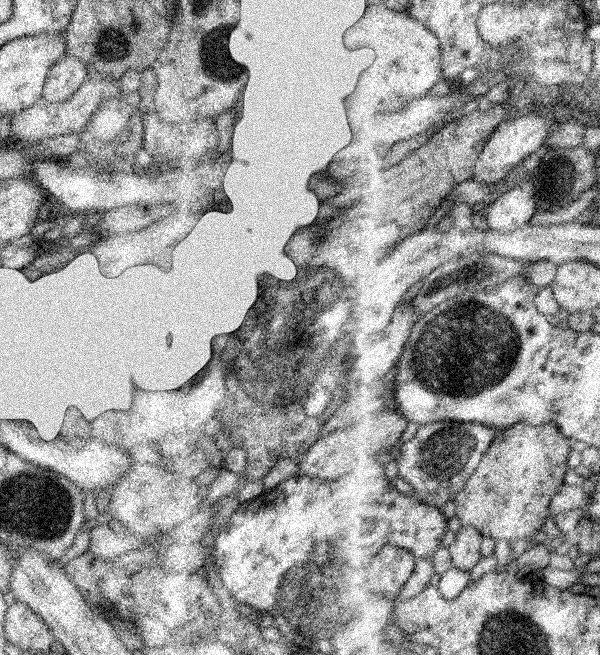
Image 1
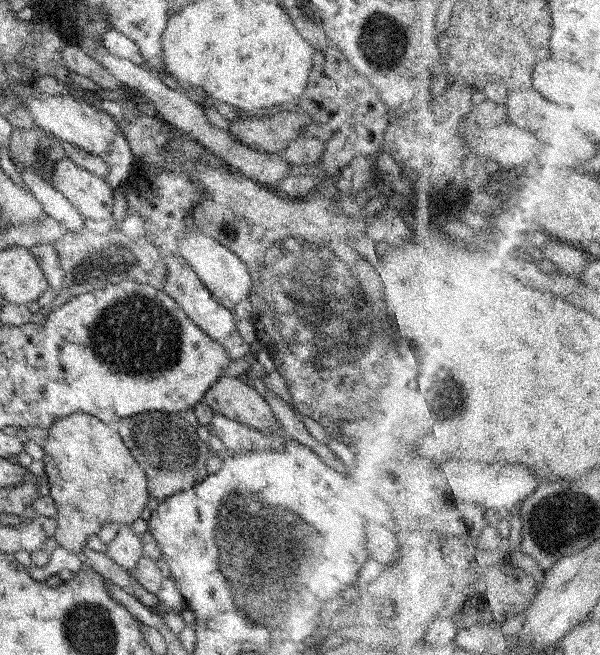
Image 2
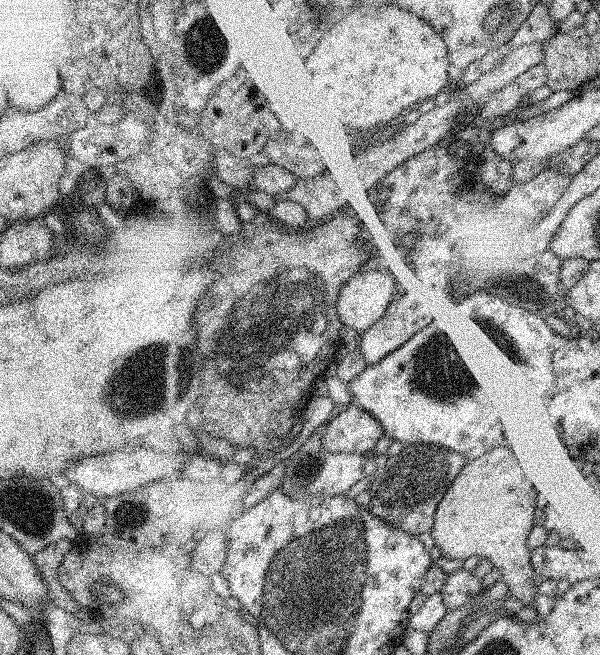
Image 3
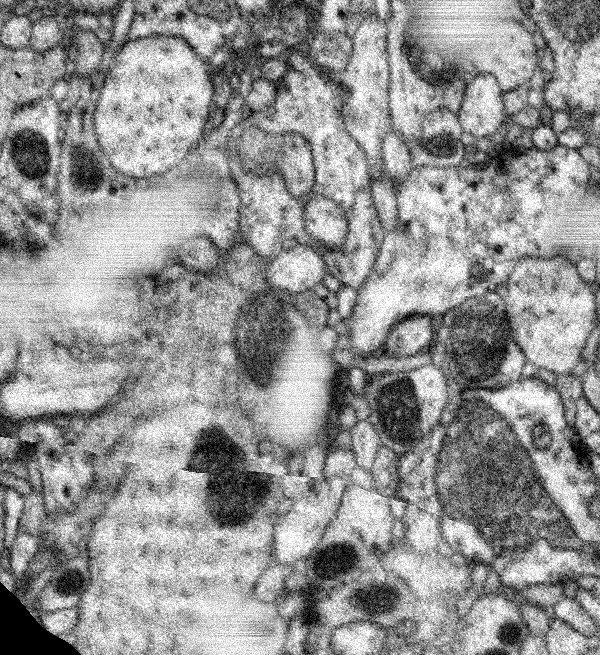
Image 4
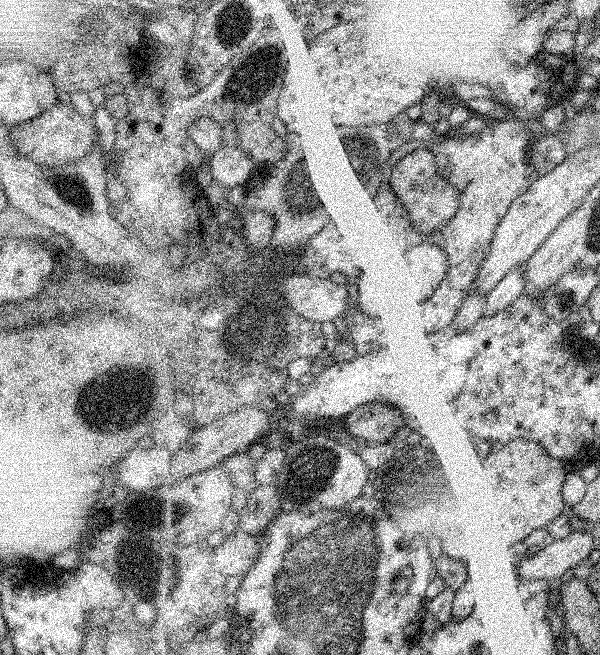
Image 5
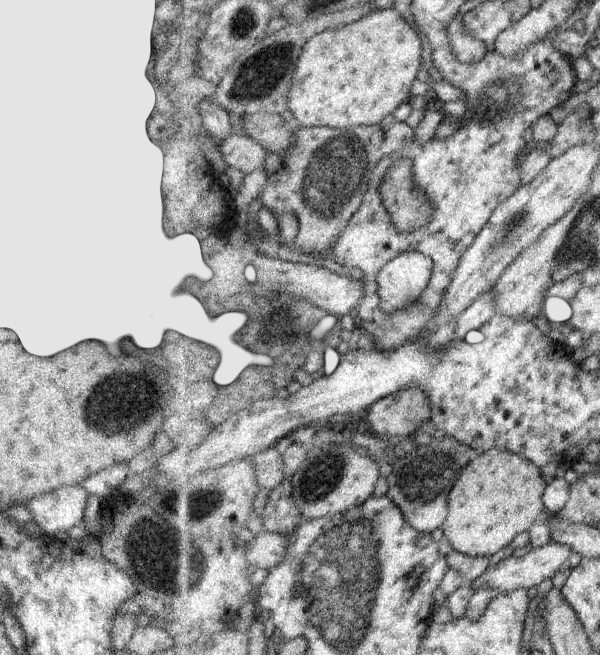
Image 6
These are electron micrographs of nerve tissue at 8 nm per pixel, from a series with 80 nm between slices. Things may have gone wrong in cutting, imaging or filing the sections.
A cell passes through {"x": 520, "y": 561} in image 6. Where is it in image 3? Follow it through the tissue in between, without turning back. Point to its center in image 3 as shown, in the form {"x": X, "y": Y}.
{"x": 559, "y": 563}

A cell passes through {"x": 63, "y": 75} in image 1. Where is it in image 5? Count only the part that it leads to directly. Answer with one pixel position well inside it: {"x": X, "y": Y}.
{"x": 13, "y": 91}

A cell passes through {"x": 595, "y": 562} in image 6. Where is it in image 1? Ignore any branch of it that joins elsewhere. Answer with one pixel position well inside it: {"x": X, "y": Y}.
{"x": 511, "y": 647}

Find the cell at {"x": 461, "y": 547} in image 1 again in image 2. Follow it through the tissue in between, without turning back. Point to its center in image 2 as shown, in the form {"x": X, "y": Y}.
{"x": 124, "y": 549}

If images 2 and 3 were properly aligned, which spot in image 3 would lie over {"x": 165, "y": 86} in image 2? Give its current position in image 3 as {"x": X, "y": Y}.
{"x": 447, "y": 101}

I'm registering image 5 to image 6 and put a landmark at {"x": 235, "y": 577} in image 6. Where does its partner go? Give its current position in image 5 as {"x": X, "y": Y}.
{"x": 215, "y": 584}

